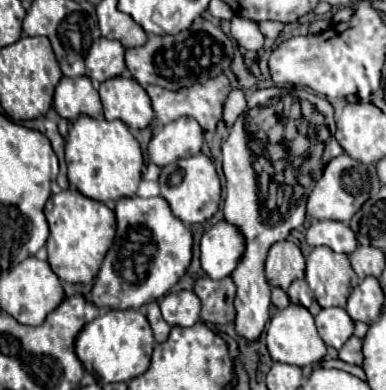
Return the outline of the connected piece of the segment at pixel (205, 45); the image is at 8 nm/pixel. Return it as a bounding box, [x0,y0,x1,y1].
[125,17,231,91]

